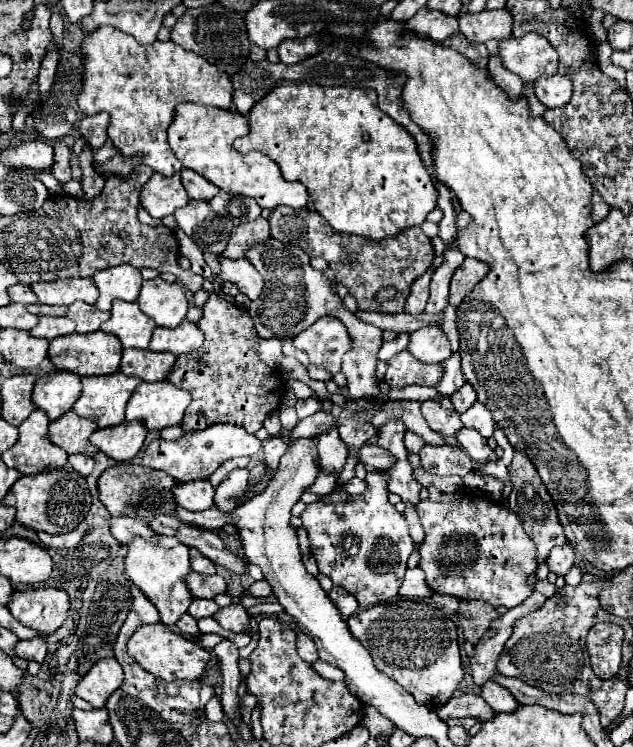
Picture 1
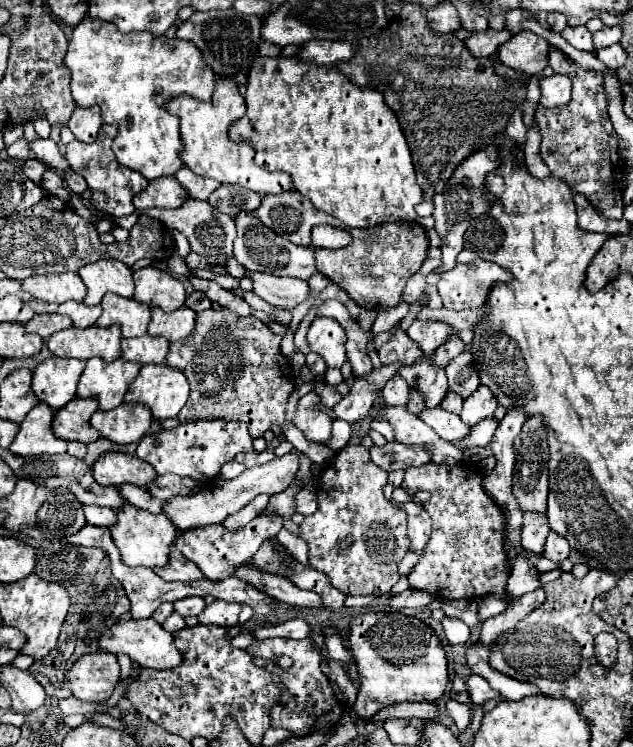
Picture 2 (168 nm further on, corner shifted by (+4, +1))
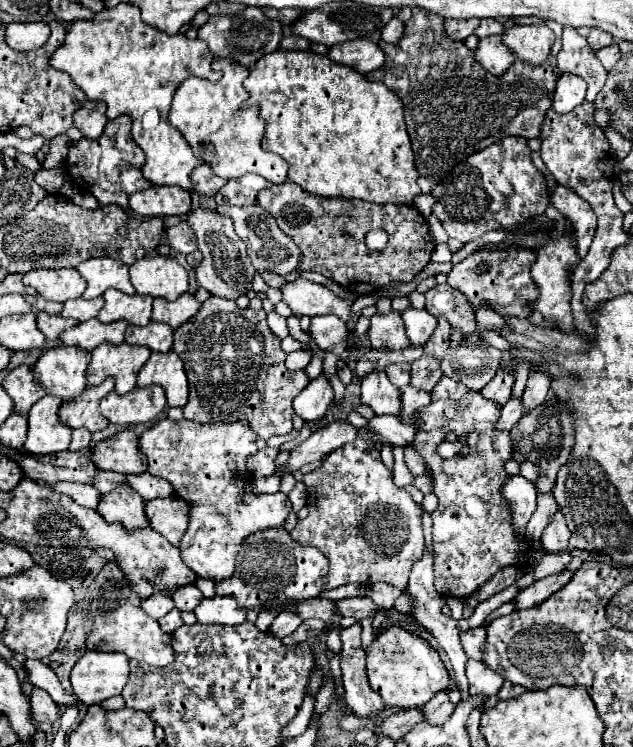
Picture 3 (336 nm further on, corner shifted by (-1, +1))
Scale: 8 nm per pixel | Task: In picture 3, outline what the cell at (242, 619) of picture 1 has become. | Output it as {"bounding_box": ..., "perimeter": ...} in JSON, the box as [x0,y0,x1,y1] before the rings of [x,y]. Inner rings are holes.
{"bounding_box":[194,596,248,626],"perimeter":[[[214,596],[204,598],[200,606],[194,610],[200,624],[224,624],[224,626],[236,626],[242,624],[248,616],[248,610],[238,606],[236,600],[230,596]]]}

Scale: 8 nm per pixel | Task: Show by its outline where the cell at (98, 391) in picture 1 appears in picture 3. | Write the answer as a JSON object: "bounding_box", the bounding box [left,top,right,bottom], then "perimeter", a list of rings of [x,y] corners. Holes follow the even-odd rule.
{"bounding_box":[86,344,148,394],"perimeter":[[[100,344],[100,348],[92,350],[92,360],[86,370],[88,386],[98,386],[106,378],[114,378],[114,392],[128,394],[134,390],[138,372],[148,358],[148,348],[130,344],[120,344],[120,348],[116,348],[112,344]]]}

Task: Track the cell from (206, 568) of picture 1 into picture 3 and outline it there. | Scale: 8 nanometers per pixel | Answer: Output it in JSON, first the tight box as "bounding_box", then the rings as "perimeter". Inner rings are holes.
{"bounding_box":[140,420,290,580],"perimeter":[[[160,420],[150,430],[146,430],[140,436],[140,450],[148,458],[148,472],[154,476],[160,476],[168,480],[174,486],[174,494],[184,498],[192,504],[190,508],[190,524],[188,530],[180,542],[182,560],[200,576],[208,580],[226,580],[234,574],[236,556],[244,544],[244,540],[254,534],[268,528],[282,528],[286,524],[290,508],[286,506],[288,494],[276,492],[276,494],[252,494],[250,482],[252,476],[246,470],[246,456],[254,454],[256,448],[256,432],[250,428],[246,420],[236,422],[208,422],[208,424],[196,424],[190,420]]]}

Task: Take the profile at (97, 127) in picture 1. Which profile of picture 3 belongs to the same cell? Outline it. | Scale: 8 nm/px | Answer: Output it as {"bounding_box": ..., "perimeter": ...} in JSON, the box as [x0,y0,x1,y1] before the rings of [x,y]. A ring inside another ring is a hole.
{"bounding_box":[74,102,106,140],"perimeter":[[[84,102],[82,108],[74,112],[74,126],[90,140],[100,138],[106,122],[106,104],[100,102]]]}

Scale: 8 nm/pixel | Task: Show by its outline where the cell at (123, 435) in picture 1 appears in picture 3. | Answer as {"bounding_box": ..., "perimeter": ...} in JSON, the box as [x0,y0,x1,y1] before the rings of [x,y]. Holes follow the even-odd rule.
{"bounding_box":[100,388,166,426],"perimeter":[[[134,388],[124,396],[110,392],[100,400],[100,414],[120,426],[136,426],[152,422],[166,408],[166,396],[162,388]]]}

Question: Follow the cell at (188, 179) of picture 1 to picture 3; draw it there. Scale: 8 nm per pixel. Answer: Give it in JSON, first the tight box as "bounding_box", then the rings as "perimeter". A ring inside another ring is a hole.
{"bounding_box":[192,164,226,196],"perimeter":[[[202,164],[198,166],[194,172],[192,172],[192,190],[198,192],[200,196],[214,196],[222,186],[226,184],[224,178],[218,178],[212,174],[212,170],[208,168],[208,164]]]}

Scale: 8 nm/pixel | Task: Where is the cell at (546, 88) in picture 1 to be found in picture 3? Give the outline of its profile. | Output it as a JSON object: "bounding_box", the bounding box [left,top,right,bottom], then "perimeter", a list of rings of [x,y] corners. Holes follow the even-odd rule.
{"bounding_box":[552,74,586,114],"perimeter":[[[562,74],[556,82],[552,108],[558,114],[568,114],[576,106],[580,106],[586,98],[586,82],[574,74]]]}

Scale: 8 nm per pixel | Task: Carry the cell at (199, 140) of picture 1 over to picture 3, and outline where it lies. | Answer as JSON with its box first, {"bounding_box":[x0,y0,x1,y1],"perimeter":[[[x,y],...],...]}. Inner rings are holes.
{"bounding_box":[168,60,288,184],"perimeter":[[[220,60],[216,64],[220,64],[218,68],[222,70],[222,78],[216,84],[202,80],[202,78],[194,78],[194,76],[184,80],[184,84],[180,84],[180,88],[174,92],[174,100],[170,106],[168,120],[182,132],[186,142],[192,146],[194,156],[198,156],[202,162],[210,164],[212,172],[216,176],[230,180],[230,178],[240,178],[248,172],[254,172],[272,184],[284,184],[286,174],[288,174],[288,164],[286,164],[286,160],[280,160],[280,156],[262,150],[262,138],[264,138],[264,126],[266,124],[258,116],[256,106],[246,108],[246,100],[250,98],[250,94],[242,86],[242,82],[248,78],[248,68],[240,68],[240,64],[228,64],[228,60]]]}

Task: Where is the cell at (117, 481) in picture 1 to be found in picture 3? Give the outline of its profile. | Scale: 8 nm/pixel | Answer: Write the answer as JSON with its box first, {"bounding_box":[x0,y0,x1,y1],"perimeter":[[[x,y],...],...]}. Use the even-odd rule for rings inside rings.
{"bounding_box":[92,430,146,476],"perimeter":[[[130,430],[96,444],[92,450],[92,462],[100,470],[112,470],[126,476],[146,472],[146,456],[138,450],[138,438]]]}

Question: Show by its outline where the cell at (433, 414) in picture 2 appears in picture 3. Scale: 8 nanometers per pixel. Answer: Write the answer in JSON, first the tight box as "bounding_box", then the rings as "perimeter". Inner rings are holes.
{"bounding_box":[400,386,430,426],"perimeter":[[[408,386],[408,388],[402,388],[400,390],[400,398],[404,400],[404,416],[400,416],[402,422],[414,426],[416,424],[416,412],[424,406],[430,404],[430,394],[424,392],[424,390],[418,390],[414,386]]]}

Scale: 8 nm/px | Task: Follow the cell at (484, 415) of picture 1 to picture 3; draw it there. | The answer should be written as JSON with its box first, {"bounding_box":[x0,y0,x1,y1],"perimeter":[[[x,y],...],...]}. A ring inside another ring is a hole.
{"bounding_box":[480,370,514,406],"perimeter":[[[498,370],[496,376],[480,390],[480,394],[486,396],[488,400],[494,400],[498,406],[504,406],[510,400],[512,384],[514,384],[514,378],[508,372]]]}

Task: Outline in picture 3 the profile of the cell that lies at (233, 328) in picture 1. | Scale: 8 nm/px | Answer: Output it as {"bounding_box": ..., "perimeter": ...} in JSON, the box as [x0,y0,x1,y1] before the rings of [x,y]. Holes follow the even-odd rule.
{"bounding_box":[172,296,310,440],"perimeter":[[[212,296],[210,300],[206,300],[206,302],[200,306],[198,314],[190,320],[190,324],[182,324],[180,330],[174,332],[174,348],[172,348],[172,350],[182,358],[184,368],[186,368],[186,376],[188,376],[188,382],[190,382],[190,400],[188,400],[188,404],[184,406],[184,416],[186,416],[188,420],[194,420],[194,422],[204,424],[204,422],[232,422],[232,420],[244,418],[244,420],[248,420],[248,424],[254,428],[254,432],[256,432],[260,438],[264,438],[264,440],[268,440],[270,436],[276,436],[276,434],[288,434],[288,432],[292,430],[292,416],[294,416],[292,400],[308,386],[310,380],[308,380],[306,372],[302,372],[302,370],[292,372],[292,370],[288,370],[288,368],[284,366],[286,352],[280,348],[280,338],[278,338],[278,336],[270,330],[270,326],[266,324],[266,312],[264,312],[264,310],[254,312],[254,310],[250,310],[250,308],[238,308],[232,300],[224,300],[224,298],[214,298],[214,296]]]}

